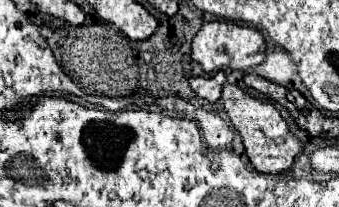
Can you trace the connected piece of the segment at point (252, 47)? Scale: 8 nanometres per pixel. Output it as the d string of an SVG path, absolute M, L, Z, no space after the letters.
M206 22L200 32L192 40L192 58L202 66L204 72L216 72L216 70L248 70L252 66L258 66L264 60L266 44L258 30L236 26L230 22Z

